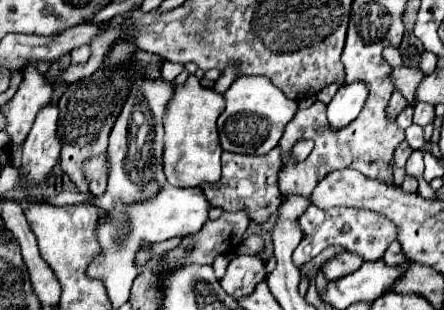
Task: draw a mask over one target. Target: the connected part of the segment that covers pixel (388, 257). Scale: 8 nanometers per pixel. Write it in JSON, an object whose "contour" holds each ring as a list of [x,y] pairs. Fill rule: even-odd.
{"contour":[[[394,241],[394,243],[386,249],[384,261],[386,261],[386,263],[390,263],[390,265],[396,265],[396,263],[404,263],[404,259],[406,259],[406,255],[404,255],[404,251],[402,251],[400,243],[398,243],[398,241]]]}

